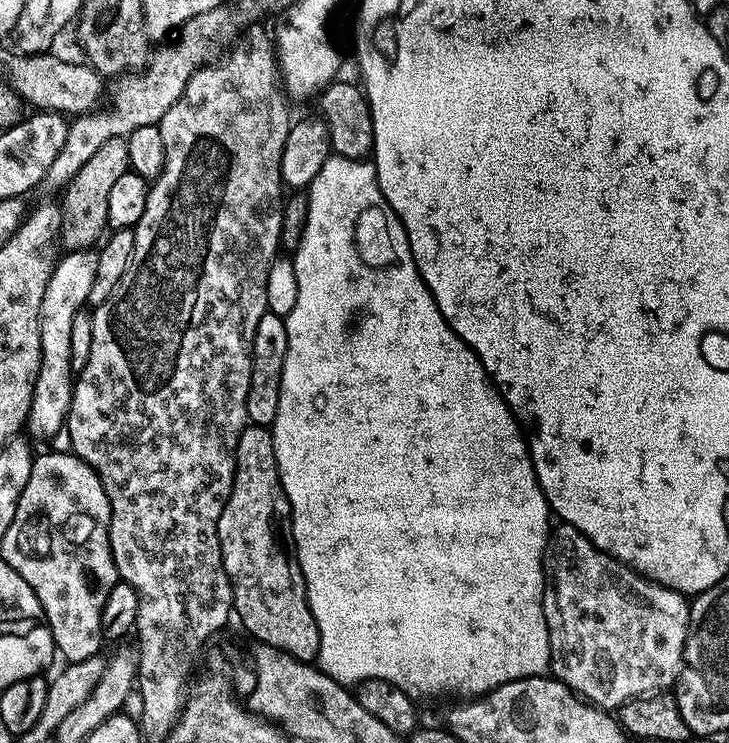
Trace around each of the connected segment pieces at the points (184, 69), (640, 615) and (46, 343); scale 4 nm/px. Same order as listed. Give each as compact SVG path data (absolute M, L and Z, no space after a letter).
M221 2L214 10L190 18L190 22L186 22L184 27L179 29L175 37L176 45L173 48L164 48L157 56L155 53L151 57L143 77L145 80L141 84L128 84L117 94L117 116L99 116L99 111L94 110L75 117L69 123L66 142L58 152L58 158L54 158L54 166L50 166L50 170L45 174L43 187L63 189L74 178L74 174L78 174L78 170L82 170L82 166L90 162L90 154L94 154L94 150L98 150L98 146L102 146L102 142L106 142L111 136L126 138L136 128L159 125L166 110L170 110L170 106L178 102L182 90L186 90L186 82L190 82L196 69L213 63L221 55L220 47L237 35L236 27L243 20L243 14L238 9L231 8L228 2Z
M563 522L557 525L544 547L544 613L552 655L551 675L582 700L607 712L634 699L667 693L685 666L689 601L675 588L655 584L615 556L594 547L574 526Z
M68 250L65 253L65 256L63 253L56 261L56 269L50 274L50 282L46 284L46 294L42 294L40 307L42 358L26 428L42 442L49 441L50 437L66 424L68 418L68 408L72 405L74 387L70 326L74 326L77 312L87 305L90 286L94 286L94 274L98 274L98 258L95 251Z

